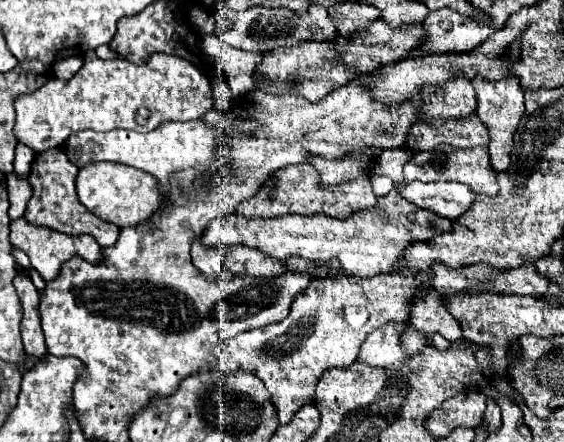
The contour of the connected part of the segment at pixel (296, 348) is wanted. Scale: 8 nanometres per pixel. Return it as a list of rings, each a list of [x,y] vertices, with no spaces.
[[[376,274],[372,278],[354,278],[354,276],[328,276],[328,278],[314,278],[310,286],[296,296],[292,302],[288,318],[278,324],[270,324],[262,330],[248,330],[238,334],[232,340],[226,340],[212,352],[212,368],[220,372],[228,370],[244,370],[256,374],[266,390],[272,396],[274,406],[278,408],[280,424],[290,422],[292,414],[304,406],[314,402],[314,388],[318,378],[324,370],[330,368],[346,368],[358,358],[358,350],[366,340],[366,334],[384,326],[390,320],[408,320],[408,304],[416,290],[428,288],[426,284],[418,282],[414,276],[402,274]]]

